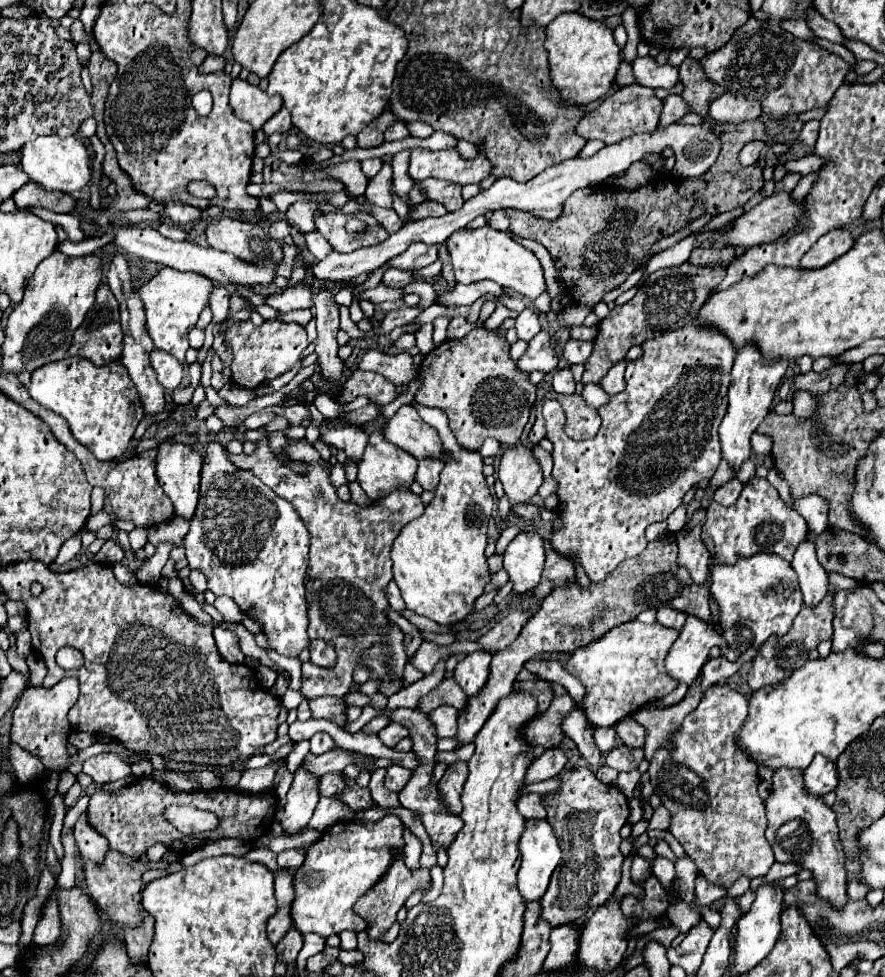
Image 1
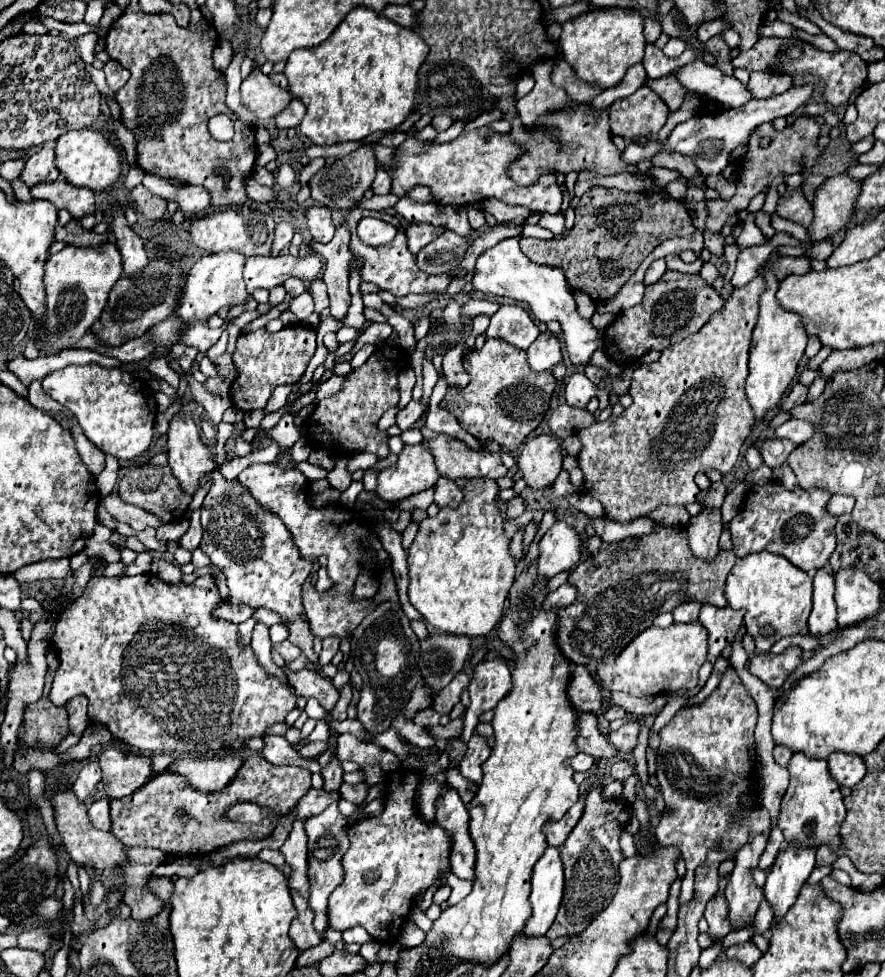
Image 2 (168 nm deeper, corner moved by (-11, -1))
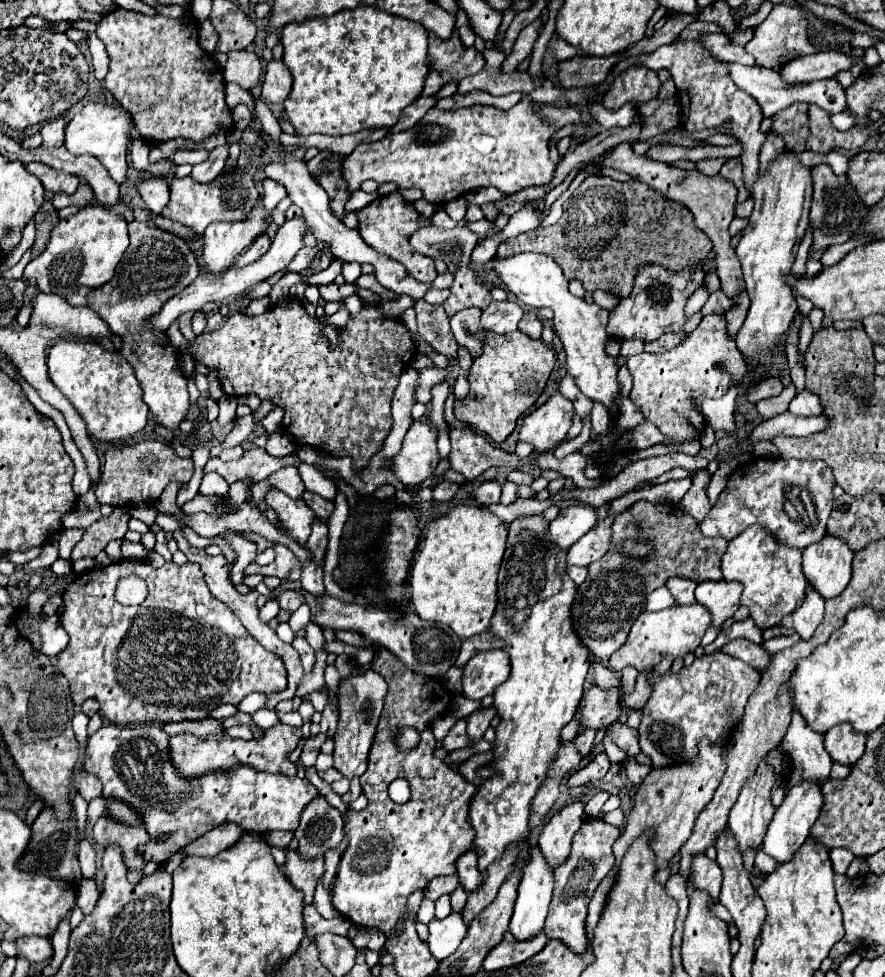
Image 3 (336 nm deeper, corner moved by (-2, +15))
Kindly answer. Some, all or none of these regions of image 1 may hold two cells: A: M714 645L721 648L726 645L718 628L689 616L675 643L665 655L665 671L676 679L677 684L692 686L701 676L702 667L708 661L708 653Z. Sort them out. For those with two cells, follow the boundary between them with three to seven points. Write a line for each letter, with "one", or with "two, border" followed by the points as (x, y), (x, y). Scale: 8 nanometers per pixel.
A: one

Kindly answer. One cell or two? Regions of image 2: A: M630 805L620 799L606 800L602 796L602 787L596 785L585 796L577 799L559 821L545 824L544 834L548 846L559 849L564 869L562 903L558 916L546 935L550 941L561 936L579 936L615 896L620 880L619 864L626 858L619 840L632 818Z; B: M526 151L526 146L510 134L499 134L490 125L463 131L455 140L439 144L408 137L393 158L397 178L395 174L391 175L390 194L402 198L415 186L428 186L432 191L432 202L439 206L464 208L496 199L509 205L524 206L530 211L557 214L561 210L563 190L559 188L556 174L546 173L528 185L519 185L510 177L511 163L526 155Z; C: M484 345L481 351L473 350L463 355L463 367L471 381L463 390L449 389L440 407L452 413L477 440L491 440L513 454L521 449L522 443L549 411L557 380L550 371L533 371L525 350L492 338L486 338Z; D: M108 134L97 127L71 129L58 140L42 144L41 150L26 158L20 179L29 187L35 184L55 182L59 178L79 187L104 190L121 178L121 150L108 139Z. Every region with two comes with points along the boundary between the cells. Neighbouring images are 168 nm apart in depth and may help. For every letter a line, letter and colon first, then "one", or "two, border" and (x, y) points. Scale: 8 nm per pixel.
A: two, border (585, 796), (583, 813), (560, 849)
B: one
C: one
D: two, border (56, 141), (54, 145), (55, 163), (61, 177)

